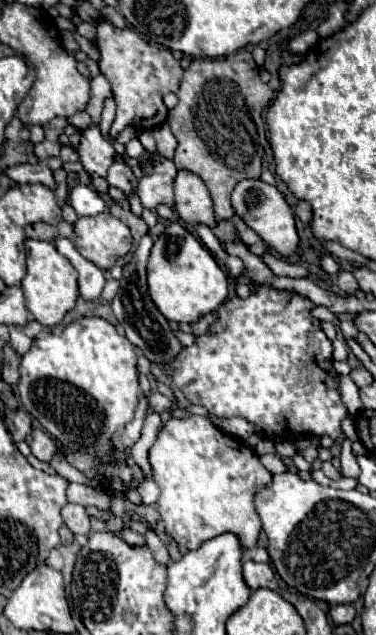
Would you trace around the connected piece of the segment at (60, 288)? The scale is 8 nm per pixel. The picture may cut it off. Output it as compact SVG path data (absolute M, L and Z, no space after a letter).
M27 239L25 249L27 249L27 275L21 281L21 289L25 293L27 309L41 325L57 325L61 323L65 313L75 307L75 301L79 297L77 271L71 265L71 261L63 257L49 241Z

